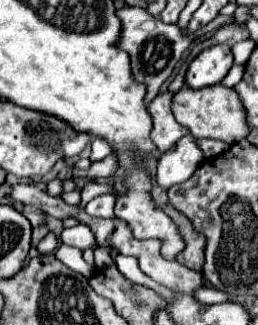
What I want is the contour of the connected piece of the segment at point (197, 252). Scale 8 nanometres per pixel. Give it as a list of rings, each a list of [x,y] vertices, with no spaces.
[[[172,205],[164,207],[164,211],[166,211],[166,213],[172,217],[172,221],[178,225],[178,231],[182,233],[182,237],[184,237],[184,241],[186,241],[186,247],[184,247],[184,251],[182,251],[182,255],[180,255],[180,261],[182,261],[186,267],[190,267],[190,269],[200,271],[200,269],[202,269],[202,263],[204,263],[204,239],[202,239],[202,235],[198,235],[198,233],[190,227],[190,221],[188,221],[184,215],[176,213],[176,211],[172,209]]]

